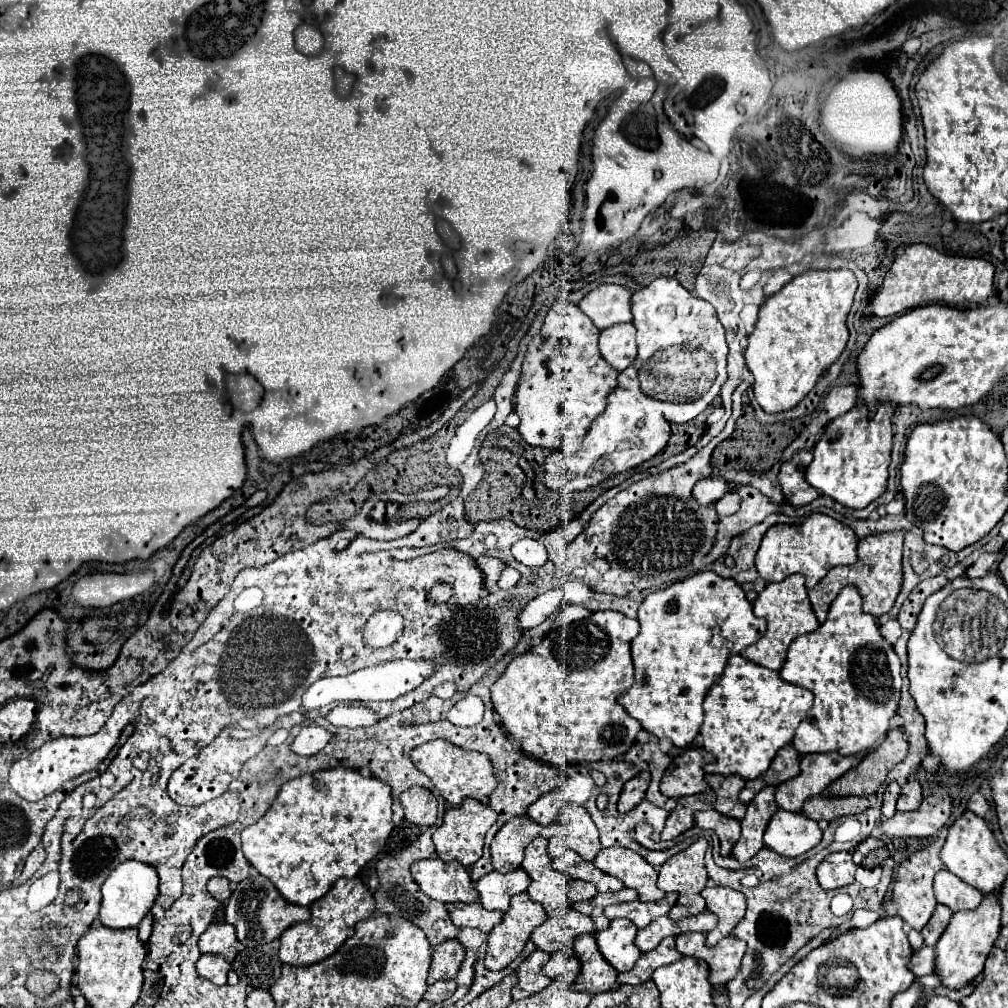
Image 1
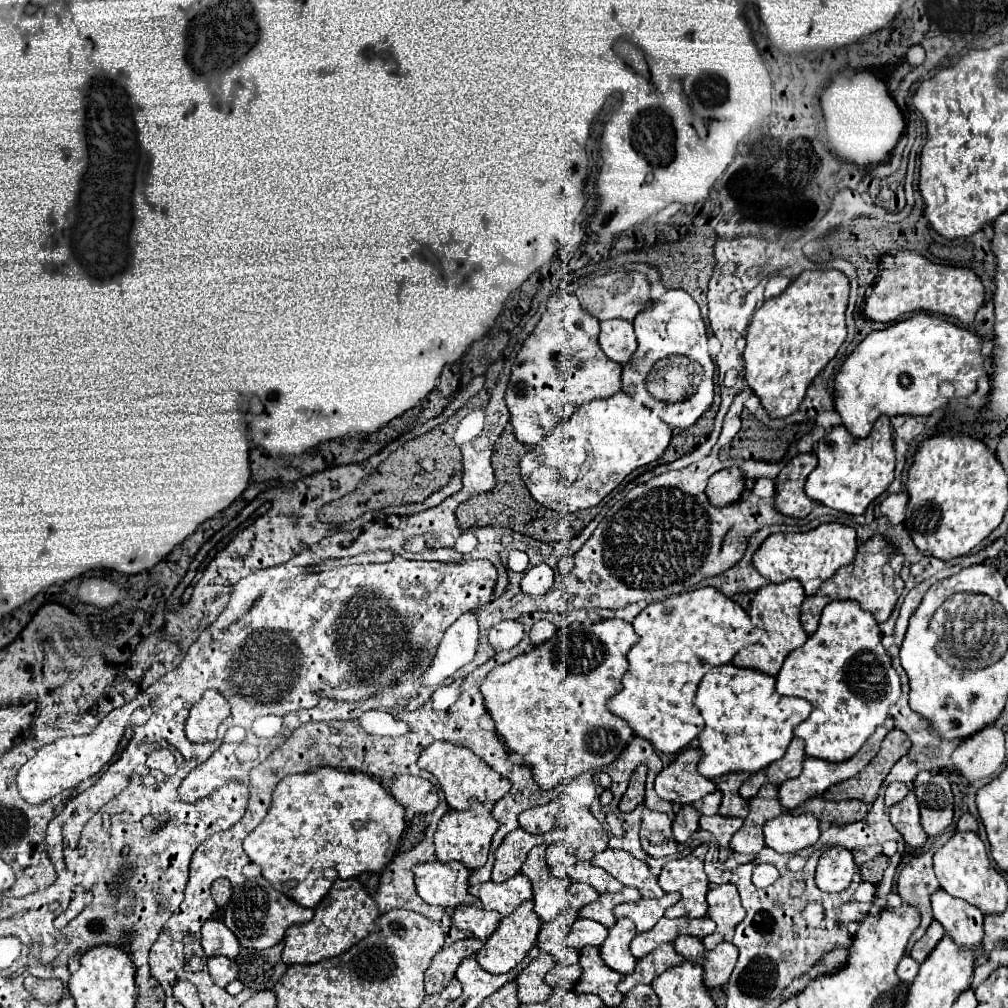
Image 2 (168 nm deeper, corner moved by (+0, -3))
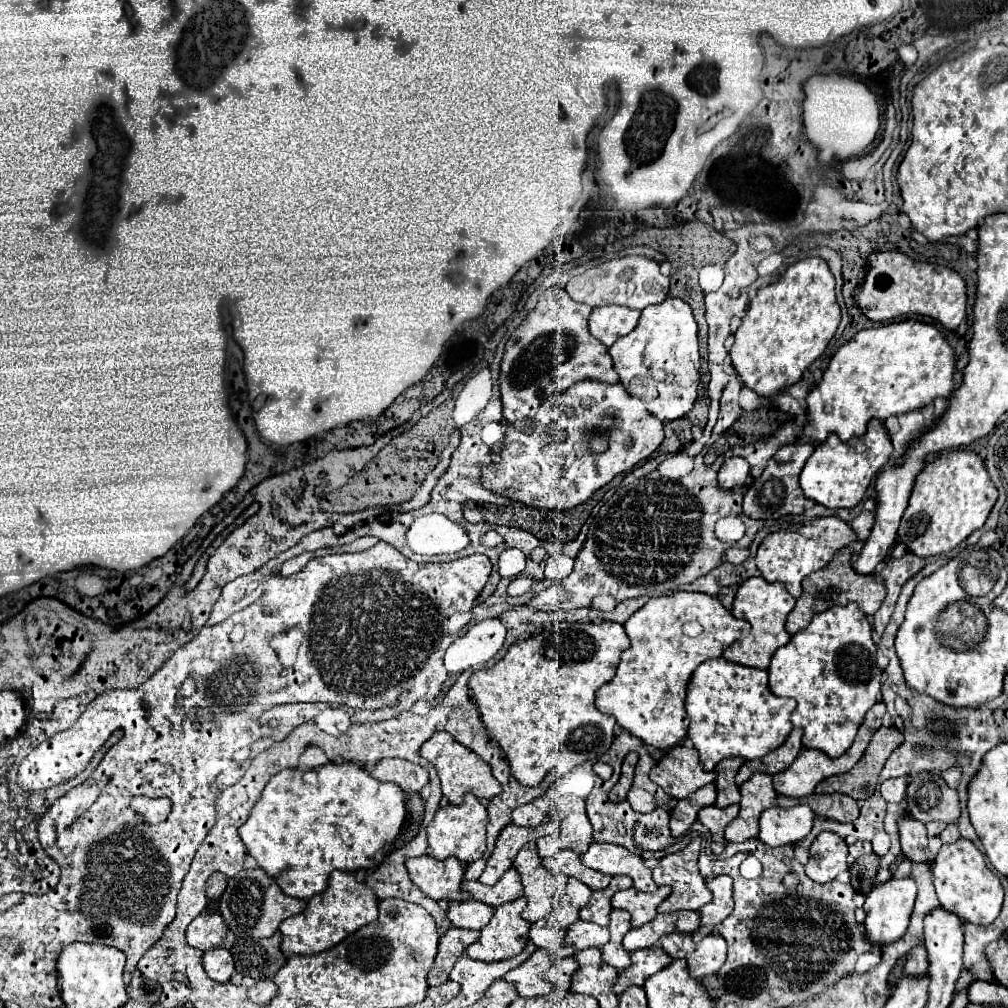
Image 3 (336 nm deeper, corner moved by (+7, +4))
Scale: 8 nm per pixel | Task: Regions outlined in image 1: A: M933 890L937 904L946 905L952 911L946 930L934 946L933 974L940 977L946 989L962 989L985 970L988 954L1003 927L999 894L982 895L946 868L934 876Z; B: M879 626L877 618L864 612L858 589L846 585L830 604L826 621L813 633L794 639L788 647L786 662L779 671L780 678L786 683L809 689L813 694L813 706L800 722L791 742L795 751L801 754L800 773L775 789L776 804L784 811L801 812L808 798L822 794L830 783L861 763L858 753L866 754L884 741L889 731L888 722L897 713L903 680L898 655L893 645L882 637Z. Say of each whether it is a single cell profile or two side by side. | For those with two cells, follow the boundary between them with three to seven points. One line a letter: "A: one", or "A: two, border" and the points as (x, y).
A: two, border (984, 895), (981, 903), (975, 908), (960, 910), (952, 914)
B: two, border (801, 756), (806, 753), (829, 752), (843, 755), (854, 754), (856, 756)

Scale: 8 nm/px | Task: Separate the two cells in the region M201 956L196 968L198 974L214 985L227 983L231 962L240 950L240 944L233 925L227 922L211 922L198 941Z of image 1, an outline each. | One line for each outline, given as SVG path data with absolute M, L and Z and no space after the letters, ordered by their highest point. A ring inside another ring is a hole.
M211 922L198 941L201 954L213 954L234 961L240 944L233 925L227 922Z
M201 954L196 963L198 974L214 985L222 986L227 983L231 962L226 958L213 954Z

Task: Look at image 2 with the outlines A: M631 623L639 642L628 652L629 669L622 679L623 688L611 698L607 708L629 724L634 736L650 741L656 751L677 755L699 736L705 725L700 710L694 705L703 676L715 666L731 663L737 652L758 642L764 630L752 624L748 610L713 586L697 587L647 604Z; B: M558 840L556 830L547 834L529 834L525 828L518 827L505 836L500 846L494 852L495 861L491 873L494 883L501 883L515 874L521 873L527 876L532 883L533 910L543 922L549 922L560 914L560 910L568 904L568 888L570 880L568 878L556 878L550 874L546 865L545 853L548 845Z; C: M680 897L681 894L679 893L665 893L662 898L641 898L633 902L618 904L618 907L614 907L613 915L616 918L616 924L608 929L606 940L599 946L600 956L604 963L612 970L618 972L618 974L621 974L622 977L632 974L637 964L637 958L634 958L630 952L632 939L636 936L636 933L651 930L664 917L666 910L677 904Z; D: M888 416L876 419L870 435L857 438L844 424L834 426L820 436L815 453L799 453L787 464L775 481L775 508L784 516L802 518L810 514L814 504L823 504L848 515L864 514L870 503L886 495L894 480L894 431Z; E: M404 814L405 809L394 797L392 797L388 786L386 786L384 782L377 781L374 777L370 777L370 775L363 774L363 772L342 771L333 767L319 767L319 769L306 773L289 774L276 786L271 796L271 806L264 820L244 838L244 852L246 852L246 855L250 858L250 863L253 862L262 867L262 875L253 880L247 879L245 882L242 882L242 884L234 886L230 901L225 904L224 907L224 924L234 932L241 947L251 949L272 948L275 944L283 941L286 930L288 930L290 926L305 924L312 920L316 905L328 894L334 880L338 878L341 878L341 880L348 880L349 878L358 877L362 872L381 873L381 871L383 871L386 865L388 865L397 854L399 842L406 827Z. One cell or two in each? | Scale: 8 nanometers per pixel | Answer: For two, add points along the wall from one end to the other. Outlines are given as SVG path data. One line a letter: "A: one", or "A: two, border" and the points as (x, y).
A: one
B: two, border (547, 845), (540, 843), (525, 856), (520, 866), (521, 872)
C: two, border (616, 919), (623, 916), (627, 917), (634, 924), (637, 932)
D: two, border (815, 453), (816, 464), (804, 480), (805, 494), (814, 503)
E: two, border (260, 875), (287, 897), (304, 907), (313, 909)

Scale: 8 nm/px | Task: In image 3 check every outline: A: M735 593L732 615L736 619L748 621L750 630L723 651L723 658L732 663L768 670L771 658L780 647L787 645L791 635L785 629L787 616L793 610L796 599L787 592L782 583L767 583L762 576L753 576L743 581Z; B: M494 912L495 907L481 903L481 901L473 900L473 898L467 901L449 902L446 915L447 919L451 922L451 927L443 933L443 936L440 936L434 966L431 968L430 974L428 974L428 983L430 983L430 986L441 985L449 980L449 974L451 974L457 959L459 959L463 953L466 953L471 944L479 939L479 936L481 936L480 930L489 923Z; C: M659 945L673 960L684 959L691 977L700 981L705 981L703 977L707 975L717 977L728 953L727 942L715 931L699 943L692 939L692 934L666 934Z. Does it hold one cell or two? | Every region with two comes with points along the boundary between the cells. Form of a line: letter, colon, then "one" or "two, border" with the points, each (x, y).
A: one
B: two, border (451, 926), (465, 928), (479, 930)
C: one

